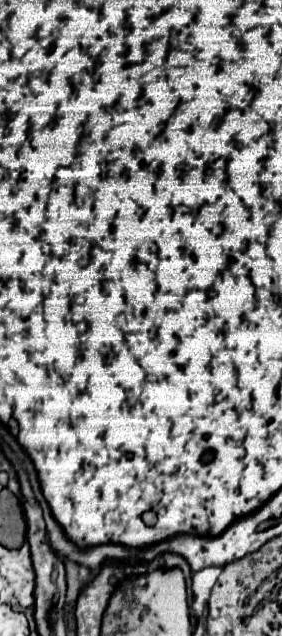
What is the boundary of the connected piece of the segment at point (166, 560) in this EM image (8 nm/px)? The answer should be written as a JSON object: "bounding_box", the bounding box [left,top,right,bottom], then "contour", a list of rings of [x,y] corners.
{"bounding_box":[161,554,191,590],"contour":[[[163,554],[163,556],[161,556],[161,560],[163,560],[163,564],[165,564],[167,568],[179,568],[179,570],[185,574],[187,588],[191,590],[191,570],[189,570],[189,566],[187,566],[185,558],[181,558],[181,556],[177,556],[177,554]]]}

